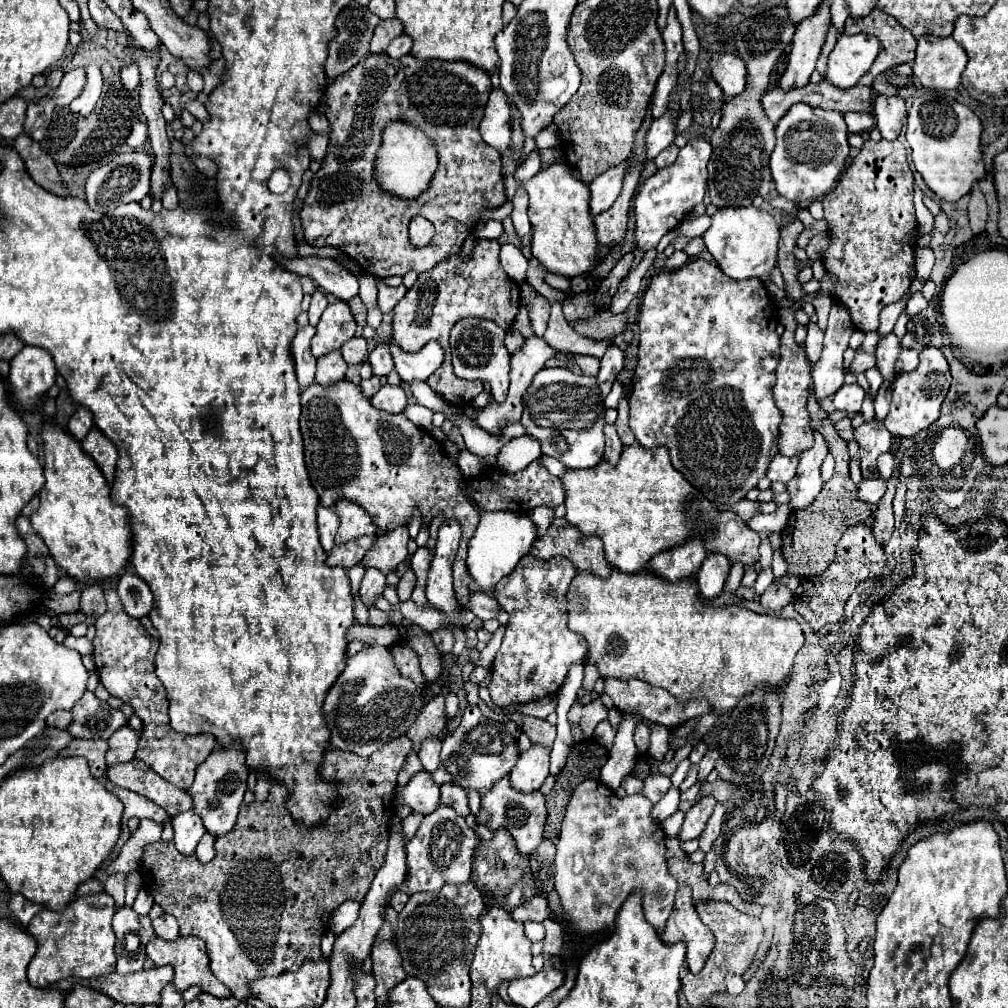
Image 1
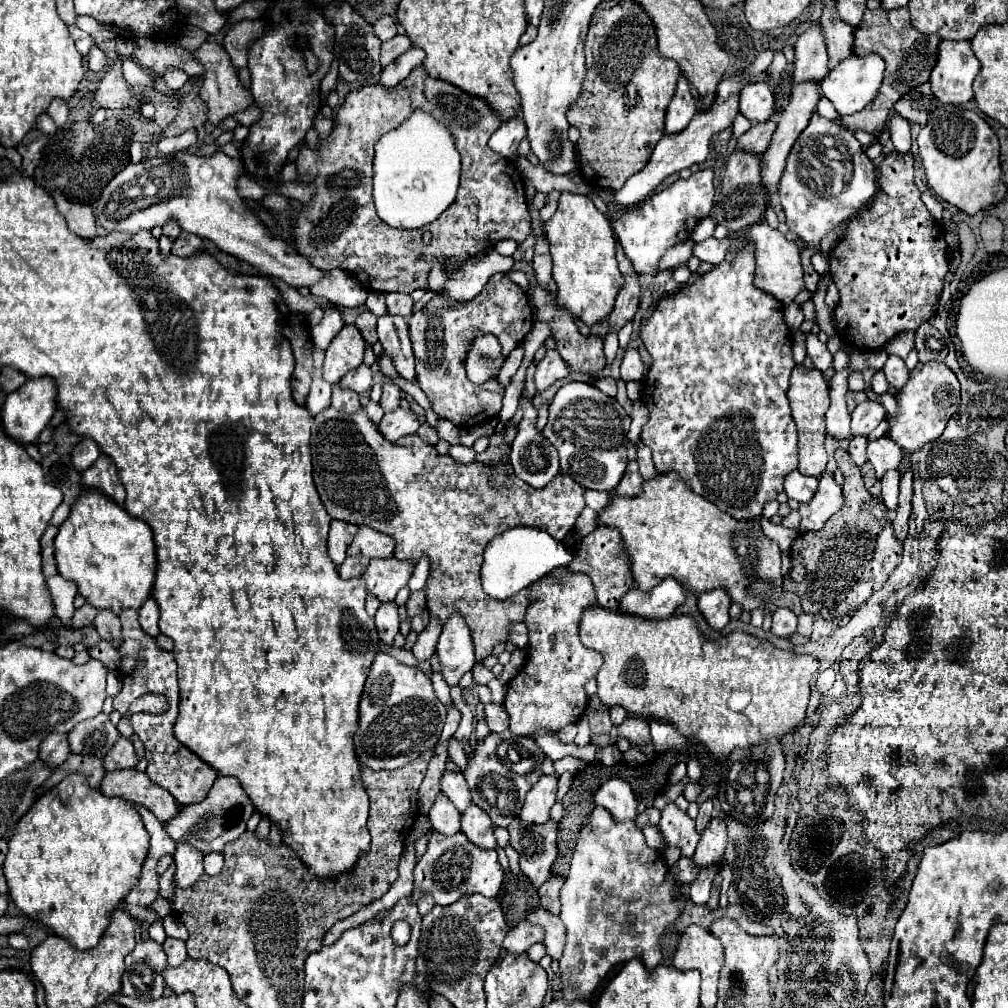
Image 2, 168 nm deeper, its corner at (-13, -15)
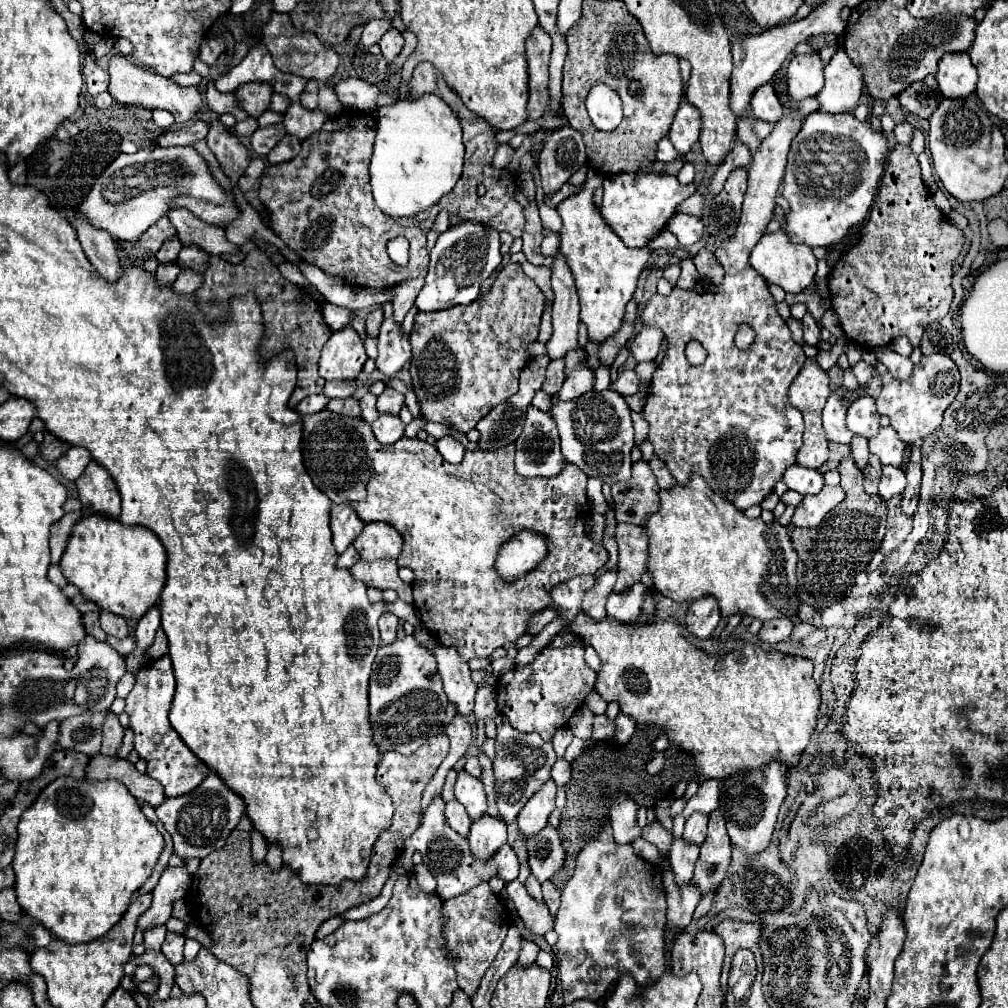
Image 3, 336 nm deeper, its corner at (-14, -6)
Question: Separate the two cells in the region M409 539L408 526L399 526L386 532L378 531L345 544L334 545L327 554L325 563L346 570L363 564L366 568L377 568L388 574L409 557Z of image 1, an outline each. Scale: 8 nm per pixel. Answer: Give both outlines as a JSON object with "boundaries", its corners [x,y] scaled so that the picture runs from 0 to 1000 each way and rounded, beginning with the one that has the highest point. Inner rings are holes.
{"boundaries":[[[[396,522],[388,527],[378,528],[358,560],[363,563],[374,563],[380,568],[387,568],[406,553],[404,547],[406,535],[405,522]]],[[[375,527],[370,531],[361,531],[342,540],[331,541],[330,545],[324,550],[323,561],[327,563],[335,562],[346,565],[351,561],[358,560],[362,550],[370,543],[371,538],[374,537],[377,530],[378,527]]]]}

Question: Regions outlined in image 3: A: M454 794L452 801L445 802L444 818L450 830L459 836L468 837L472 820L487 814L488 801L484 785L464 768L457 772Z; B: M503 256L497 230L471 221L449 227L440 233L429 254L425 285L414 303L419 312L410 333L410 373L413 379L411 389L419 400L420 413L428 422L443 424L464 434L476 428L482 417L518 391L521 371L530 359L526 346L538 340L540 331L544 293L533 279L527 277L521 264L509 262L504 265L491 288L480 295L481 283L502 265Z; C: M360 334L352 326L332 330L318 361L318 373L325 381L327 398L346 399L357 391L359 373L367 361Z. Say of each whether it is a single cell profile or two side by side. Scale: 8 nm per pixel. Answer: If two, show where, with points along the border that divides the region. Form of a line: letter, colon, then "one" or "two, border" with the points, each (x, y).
A: two, border (454, 799), (465, 809), (472, 819)
B: two, border (479, 293), (466, 305), (453, 305), (445, 309), (419, 311)
C: two, border (355, 380), (345, 378), (327, 380), (325, 382)

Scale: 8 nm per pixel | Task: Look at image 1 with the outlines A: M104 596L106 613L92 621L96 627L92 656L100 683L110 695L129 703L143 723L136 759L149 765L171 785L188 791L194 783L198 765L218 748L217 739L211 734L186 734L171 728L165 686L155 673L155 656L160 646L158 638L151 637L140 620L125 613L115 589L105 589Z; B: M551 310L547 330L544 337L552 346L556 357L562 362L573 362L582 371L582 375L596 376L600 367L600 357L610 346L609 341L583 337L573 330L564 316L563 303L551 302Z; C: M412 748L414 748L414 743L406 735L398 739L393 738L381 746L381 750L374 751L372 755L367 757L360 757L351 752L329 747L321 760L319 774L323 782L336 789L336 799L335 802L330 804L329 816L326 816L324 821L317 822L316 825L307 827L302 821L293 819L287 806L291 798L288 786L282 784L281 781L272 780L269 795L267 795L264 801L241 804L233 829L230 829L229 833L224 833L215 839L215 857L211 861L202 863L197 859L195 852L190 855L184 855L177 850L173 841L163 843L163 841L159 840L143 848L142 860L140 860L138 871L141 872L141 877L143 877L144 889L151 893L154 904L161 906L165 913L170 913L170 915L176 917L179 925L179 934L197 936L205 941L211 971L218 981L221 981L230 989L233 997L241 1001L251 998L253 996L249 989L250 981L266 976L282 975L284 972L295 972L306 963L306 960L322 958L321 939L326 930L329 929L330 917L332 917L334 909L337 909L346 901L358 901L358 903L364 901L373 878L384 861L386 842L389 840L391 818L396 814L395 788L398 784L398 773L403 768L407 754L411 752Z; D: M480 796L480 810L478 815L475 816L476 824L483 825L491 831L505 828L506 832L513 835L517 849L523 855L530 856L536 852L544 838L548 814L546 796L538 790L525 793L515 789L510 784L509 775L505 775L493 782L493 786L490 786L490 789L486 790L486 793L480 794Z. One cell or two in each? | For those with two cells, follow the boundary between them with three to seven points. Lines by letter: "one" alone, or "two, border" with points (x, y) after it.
A: one
B: two, border (555, 351), (563, 350), (573, 353), (591, 354), (599, 358)
C: one
D: one

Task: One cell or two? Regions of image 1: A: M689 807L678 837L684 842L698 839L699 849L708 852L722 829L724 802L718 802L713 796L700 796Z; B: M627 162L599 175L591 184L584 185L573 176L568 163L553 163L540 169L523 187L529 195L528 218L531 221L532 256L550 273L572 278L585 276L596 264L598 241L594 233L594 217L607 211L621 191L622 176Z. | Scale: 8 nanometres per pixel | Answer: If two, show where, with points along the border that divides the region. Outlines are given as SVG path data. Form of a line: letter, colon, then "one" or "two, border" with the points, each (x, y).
A: two, border (717, 801), (707, 820), (698, 838)
B: two, border (588, 185), (589, 211), (593, 218)

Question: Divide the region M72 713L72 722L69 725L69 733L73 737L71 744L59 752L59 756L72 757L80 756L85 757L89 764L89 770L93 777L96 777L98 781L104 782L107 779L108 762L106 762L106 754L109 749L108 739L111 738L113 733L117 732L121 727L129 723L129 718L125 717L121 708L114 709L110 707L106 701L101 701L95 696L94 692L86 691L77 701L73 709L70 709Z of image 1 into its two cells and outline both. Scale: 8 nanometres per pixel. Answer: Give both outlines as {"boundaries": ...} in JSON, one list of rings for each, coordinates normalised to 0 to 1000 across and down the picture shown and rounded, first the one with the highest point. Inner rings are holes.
{"boundaries":[[[[85,686],[69,705],[72,713],[67,723],[72,732],[107,734],[128,717],[120,702],[109,701],[90,686]]],[[[72,732],[70,738],[59,746],[59,750],[84,751],[88,758],[90,769],[102,777],[106,773],[107,756],[105,756],[105,748],[107,743],[107,734]]]]}

